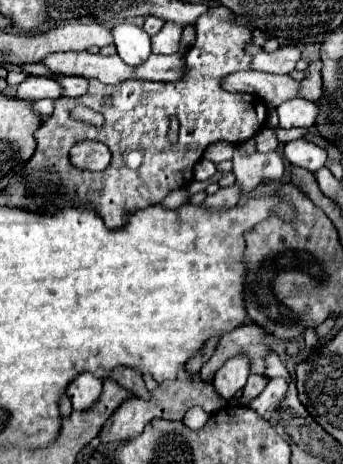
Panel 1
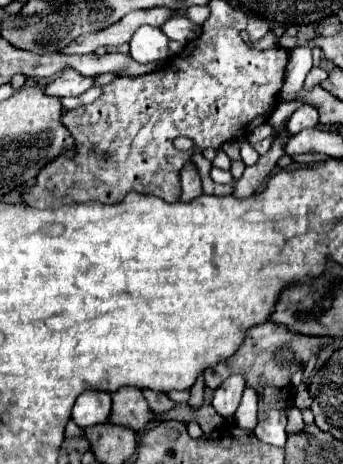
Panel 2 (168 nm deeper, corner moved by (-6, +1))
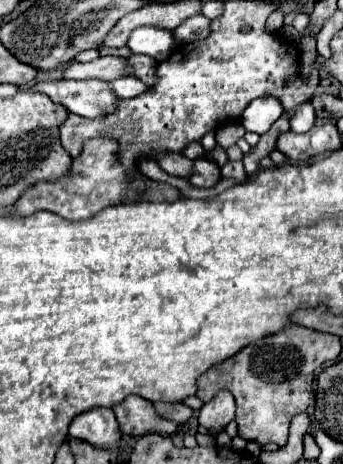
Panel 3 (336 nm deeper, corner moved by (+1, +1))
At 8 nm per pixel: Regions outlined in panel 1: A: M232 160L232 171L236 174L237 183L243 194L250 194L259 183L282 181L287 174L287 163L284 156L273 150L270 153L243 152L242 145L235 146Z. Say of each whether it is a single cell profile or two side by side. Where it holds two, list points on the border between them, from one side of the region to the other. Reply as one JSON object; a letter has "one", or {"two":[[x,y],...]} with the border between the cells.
{"A":"one"}

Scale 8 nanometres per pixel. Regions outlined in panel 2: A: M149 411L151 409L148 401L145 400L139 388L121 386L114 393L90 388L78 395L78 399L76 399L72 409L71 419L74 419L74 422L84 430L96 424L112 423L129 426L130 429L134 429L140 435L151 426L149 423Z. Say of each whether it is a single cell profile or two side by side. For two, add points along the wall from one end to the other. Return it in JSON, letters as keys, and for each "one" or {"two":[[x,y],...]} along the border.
{"A":{"two":[[111,393],[110,411],[108,414],[109,422]]}}

